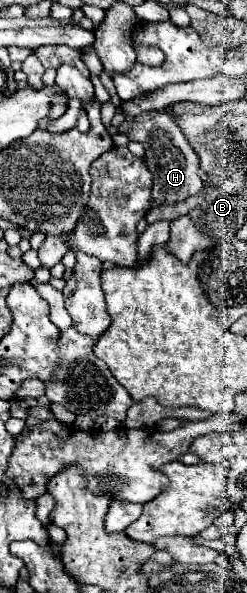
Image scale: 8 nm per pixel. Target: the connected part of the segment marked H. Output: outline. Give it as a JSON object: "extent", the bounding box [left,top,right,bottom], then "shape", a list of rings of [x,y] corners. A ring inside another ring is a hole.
{"extent":[126,112,203,202],"shape":[[[149,112],[134,119],[126,134],[130,141],[137,140],[145,146],[145,162],[153,174],[153,200],[157,202],[181,202],[203,188],[199,178],[199,156],[185,142],[185,134],[179,130],[173,116],[167,112]]]}

